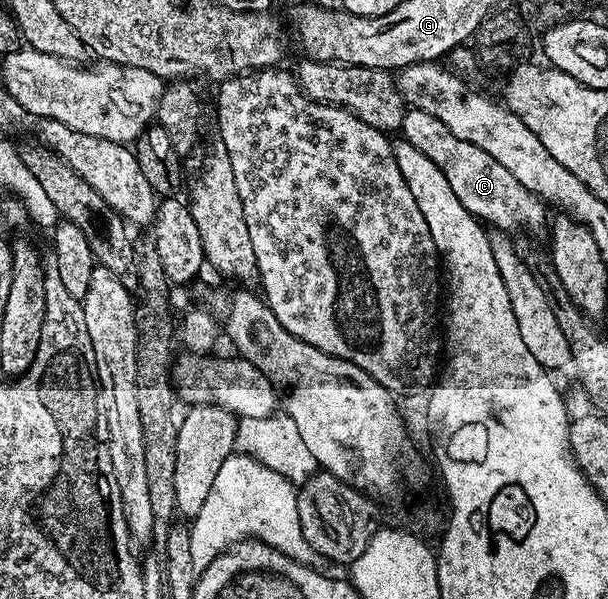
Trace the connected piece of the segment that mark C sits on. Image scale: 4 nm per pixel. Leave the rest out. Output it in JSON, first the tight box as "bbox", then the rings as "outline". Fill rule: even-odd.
{"bbox":[400,108,547,231],"outline":[[[410,108],[402,119],[400,132],[404,140],[410,141],[447,177],[451,191],[455,191],[459,203],[467,207],[478,221],[488,223],[498,230],[505,231],[508,225],[526,225],[529,229],[537,229],[545,221],[547,205],[502,167],[496,159],[491,159],[487,151],[479,151],[475,143],[467,143],[463,139],[455,139],[451,131],[425,111]]]}

